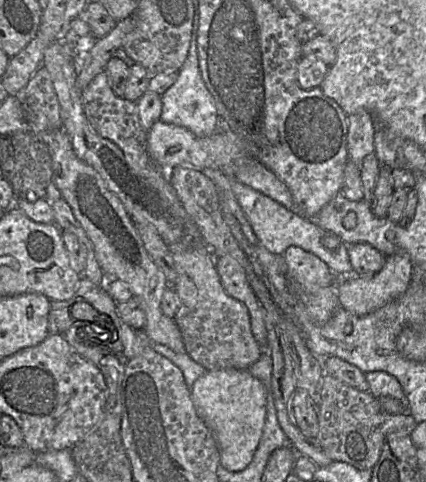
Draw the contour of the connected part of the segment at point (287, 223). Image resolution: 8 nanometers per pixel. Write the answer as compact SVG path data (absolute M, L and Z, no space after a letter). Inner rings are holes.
M231 178L231 190L248 219L258 243L273 254L282 255L290 246L297 246L308 251L323 262L331 271L340 277L340 280L354 279L359 274L353 270L347 252L347 244L341 243L336 250L328 250L322 244L322 237L326 232L310 222L308 219L286 209L278 202L264 194L243 185L238 180Z

